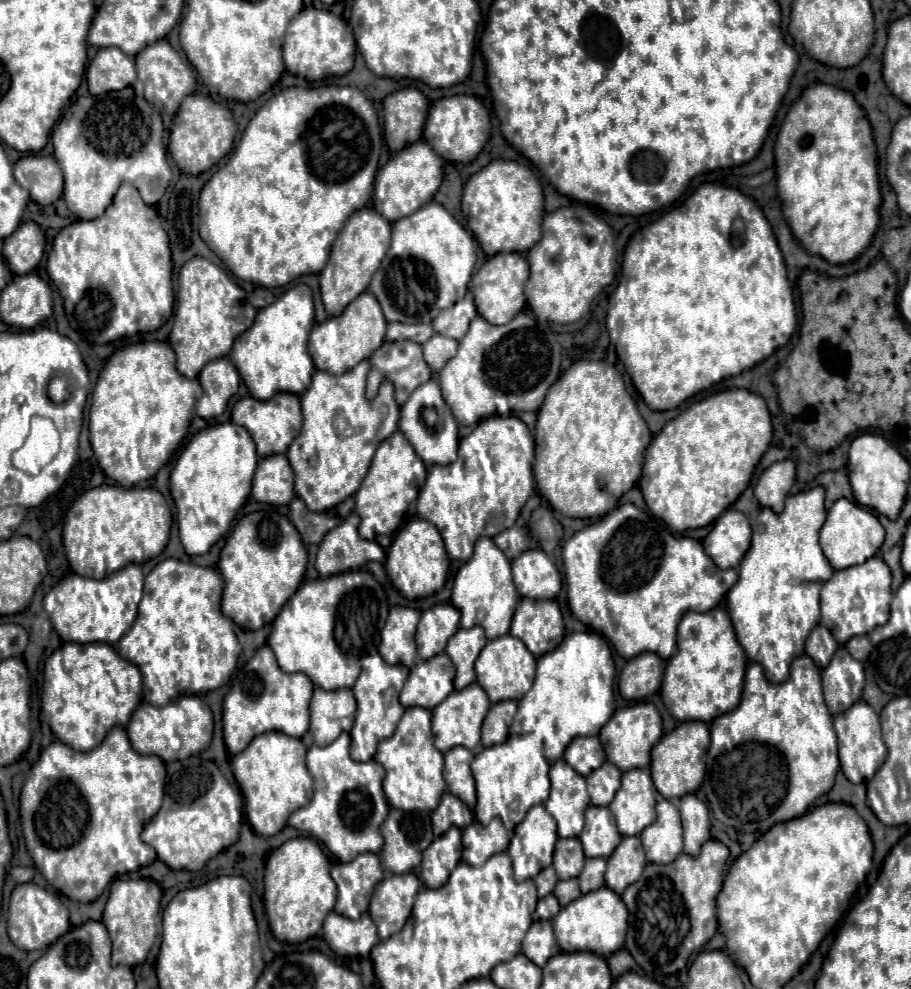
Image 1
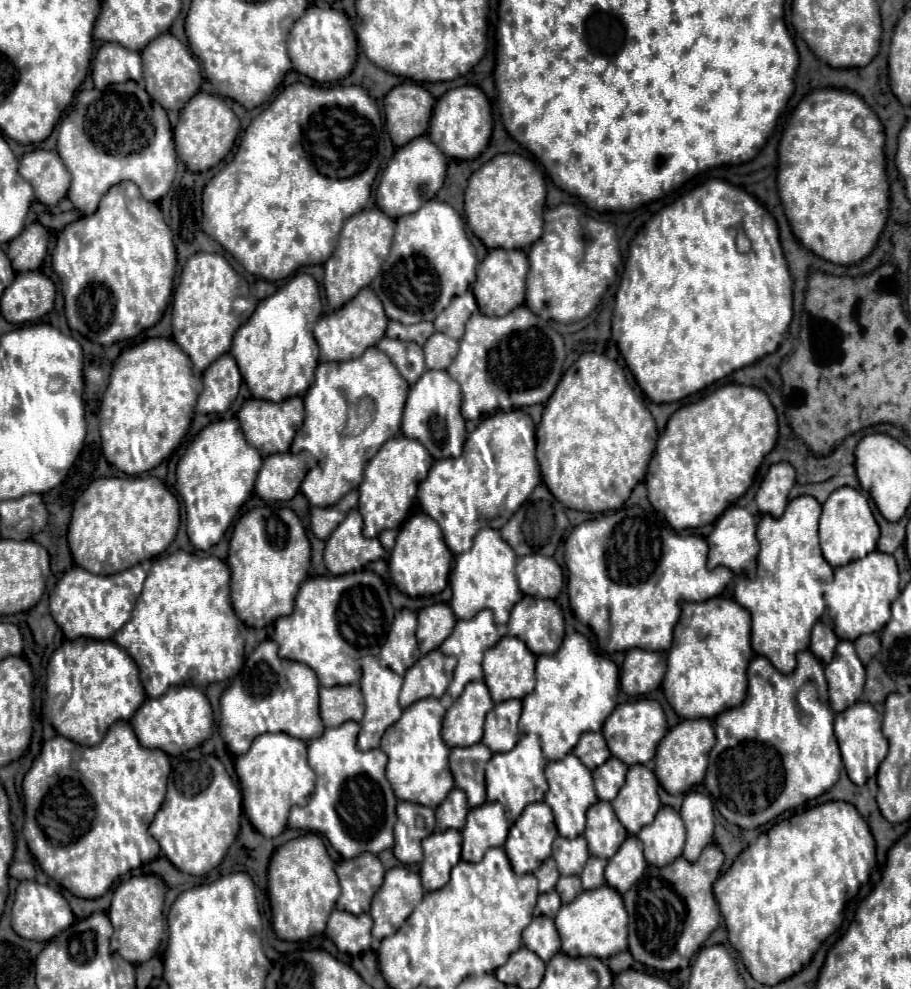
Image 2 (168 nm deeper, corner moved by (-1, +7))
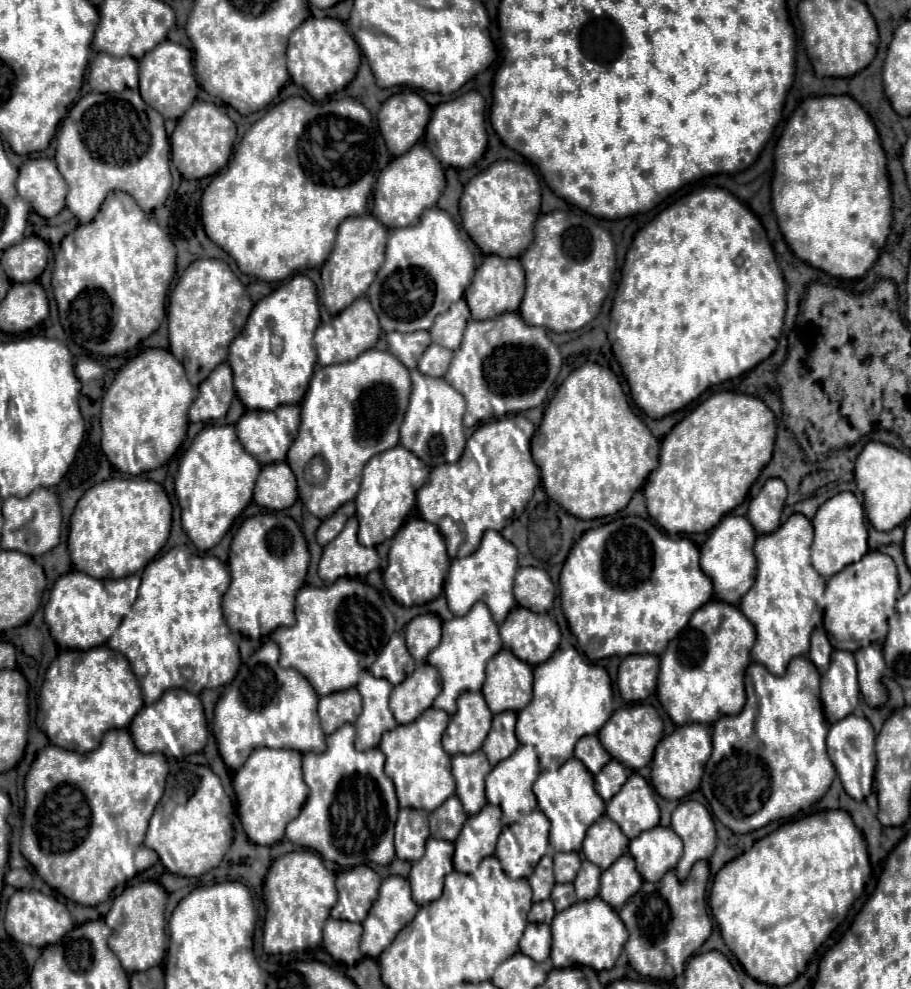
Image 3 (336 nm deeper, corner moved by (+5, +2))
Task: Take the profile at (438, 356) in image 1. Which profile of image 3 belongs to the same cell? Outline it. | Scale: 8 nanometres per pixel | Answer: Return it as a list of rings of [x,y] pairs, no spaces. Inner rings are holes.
[[[431,344],[425,354],[421,356],[419,360],[419,372],[425,374],[425,376],[433,376],[433,378],[441,378],[447,368],[449,368],[449,362],[453,358],[453,350],[447,350],[443,346],[437,346],[437,344]]]

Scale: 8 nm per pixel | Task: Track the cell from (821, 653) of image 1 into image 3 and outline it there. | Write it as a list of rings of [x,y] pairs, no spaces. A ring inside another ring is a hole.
[[[817,626],[811,634],[811,650],[809,650],[809,658],[811,662],[817,666],[817,670],[821,674],[825,674],[825,670],[829,668],[829,658],[831,658],[833,646],[827,638],[827,632],[823,626]]]

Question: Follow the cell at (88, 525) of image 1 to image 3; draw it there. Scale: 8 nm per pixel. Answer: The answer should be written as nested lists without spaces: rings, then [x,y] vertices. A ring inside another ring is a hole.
[[[109,478],[91,486],[79,498],[69,526],[69,554],[75,568],[93,578],[125,578],[141,572],[165,546],[171,514],[163,486],[153,480]]]

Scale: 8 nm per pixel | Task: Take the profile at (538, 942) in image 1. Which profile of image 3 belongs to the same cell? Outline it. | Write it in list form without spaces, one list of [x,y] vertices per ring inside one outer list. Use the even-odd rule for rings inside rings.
[[[527,924],[523,938],[519,940],[519,950],[533,958],[535,962],[545,962],[551,950],[551,930],[547,924]]]

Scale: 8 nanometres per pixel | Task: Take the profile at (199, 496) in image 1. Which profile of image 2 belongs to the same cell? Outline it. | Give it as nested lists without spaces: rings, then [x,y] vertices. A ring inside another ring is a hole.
[[[235,417],[217,419],[201,429],[185,455],[177,463],[177,493],[187,511],[187,535],[195,549],[207,551],[217,545],[241,505],[249,499],[257,471],[261,467],[259,451],[247,443]]]

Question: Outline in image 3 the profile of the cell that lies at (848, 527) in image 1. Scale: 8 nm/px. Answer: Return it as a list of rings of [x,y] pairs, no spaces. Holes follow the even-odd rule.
[[[841,492],[827,502],[823,502],[811,520],[815,528],[815,538],[811,546],[811,564],[823,576],[831,578],[833,574],[841,572],[845,566],[859,562],[867,552],[867,526],[865,526],[865,512],[861,502],[851,492]]]

